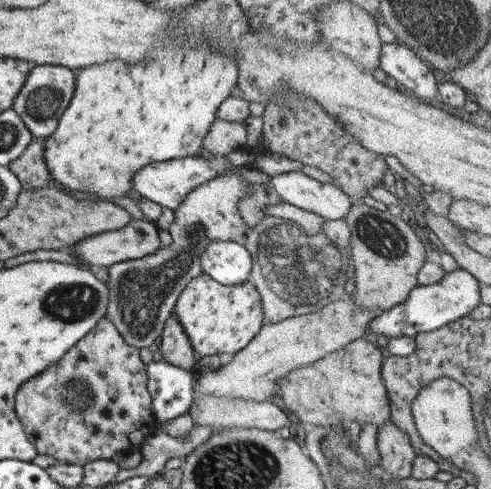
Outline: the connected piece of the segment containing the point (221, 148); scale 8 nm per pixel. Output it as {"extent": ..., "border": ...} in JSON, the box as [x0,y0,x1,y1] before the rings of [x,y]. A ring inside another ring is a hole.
{"extent":[202,118,246,155],"border":[[[215,118],[203,137],[202,147],[214,155],[226,155],[246,144],[243,122]]]}

